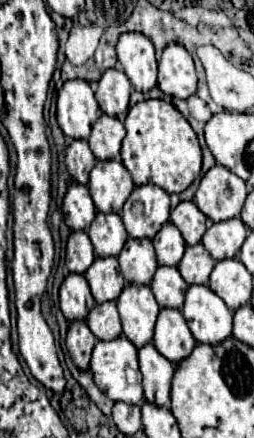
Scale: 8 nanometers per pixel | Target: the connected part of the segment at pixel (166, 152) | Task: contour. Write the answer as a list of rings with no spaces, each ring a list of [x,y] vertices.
[[[143,100],[129,108],[125,118],[127,136],[121,146],[121,160],[131,172],[135,186],[157,184],[167,194],[183,192],[201,172],[201,146],[185,116],[165,100]]]

